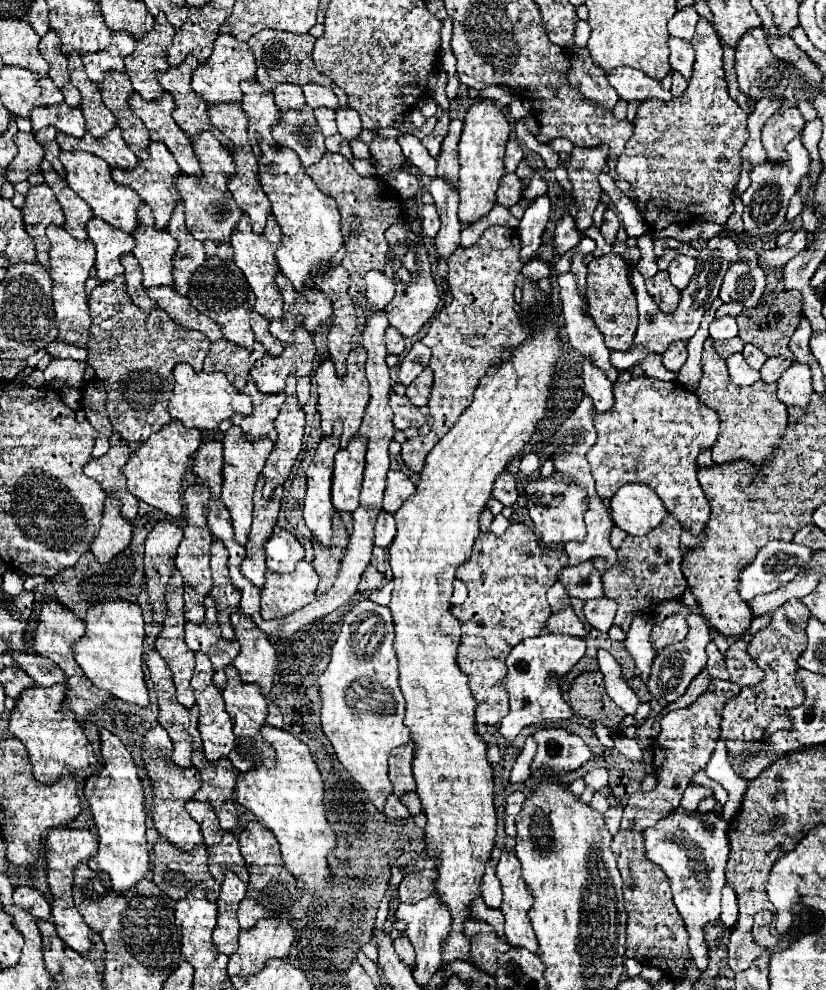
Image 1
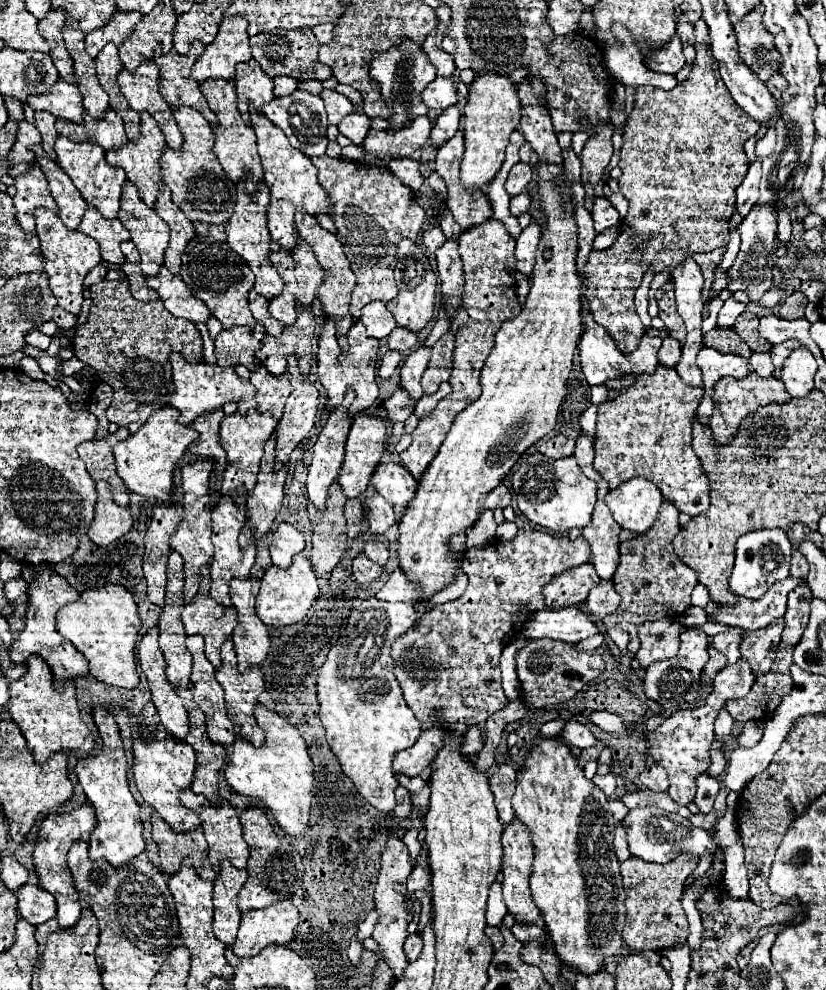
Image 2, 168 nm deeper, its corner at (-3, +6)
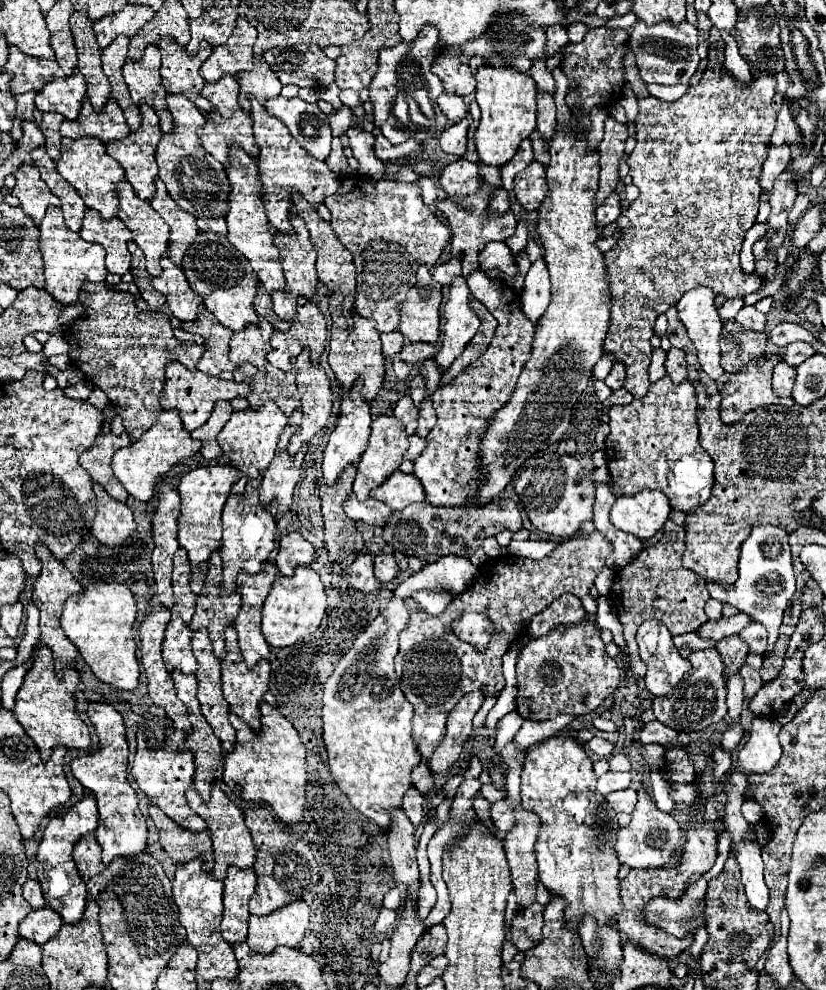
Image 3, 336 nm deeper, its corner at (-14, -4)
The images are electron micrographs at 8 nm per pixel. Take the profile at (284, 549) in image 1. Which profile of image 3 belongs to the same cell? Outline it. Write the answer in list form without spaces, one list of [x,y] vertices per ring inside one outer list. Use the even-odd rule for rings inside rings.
[[[288,533],[280,539],[276,567],[282,575],[294,575],[294,569],[298,565],[310,565],[312,559],[314,547],[300,533]]]

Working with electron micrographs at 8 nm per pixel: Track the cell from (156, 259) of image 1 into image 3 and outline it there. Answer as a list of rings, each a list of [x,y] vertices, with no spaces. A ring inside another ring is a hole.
[[[120,181],[116,187],[118,195],[118,217],[132,231],[134,243],[142,249],[146,257],[146,269],[152,277],[162,273],[160,259],[166,257],[170,229],[166,221],[150,207],[148,201],[136,197],[128,181]]]

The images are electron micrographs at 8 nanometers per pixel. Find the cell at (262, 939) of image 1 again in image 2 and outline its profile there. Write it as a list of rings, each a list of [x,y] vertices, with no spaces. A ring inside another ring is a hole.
[[[279,901],[265,909],[243,913],[233,953],[237,957],[255,957],[267,945],[287,945],[295,937],[299,921],[297,909],[291,901]]]

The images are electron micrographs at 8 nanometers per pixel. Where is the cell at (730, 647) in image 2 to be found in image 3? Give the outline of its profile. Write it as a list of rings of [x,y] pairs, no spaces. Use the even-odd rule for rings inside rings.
[[[752,621],[746,625],[746,629],[740,631],[740,637],[750,645],[752,653],[764,653],[766,651],[766,627],[758,621]]]

